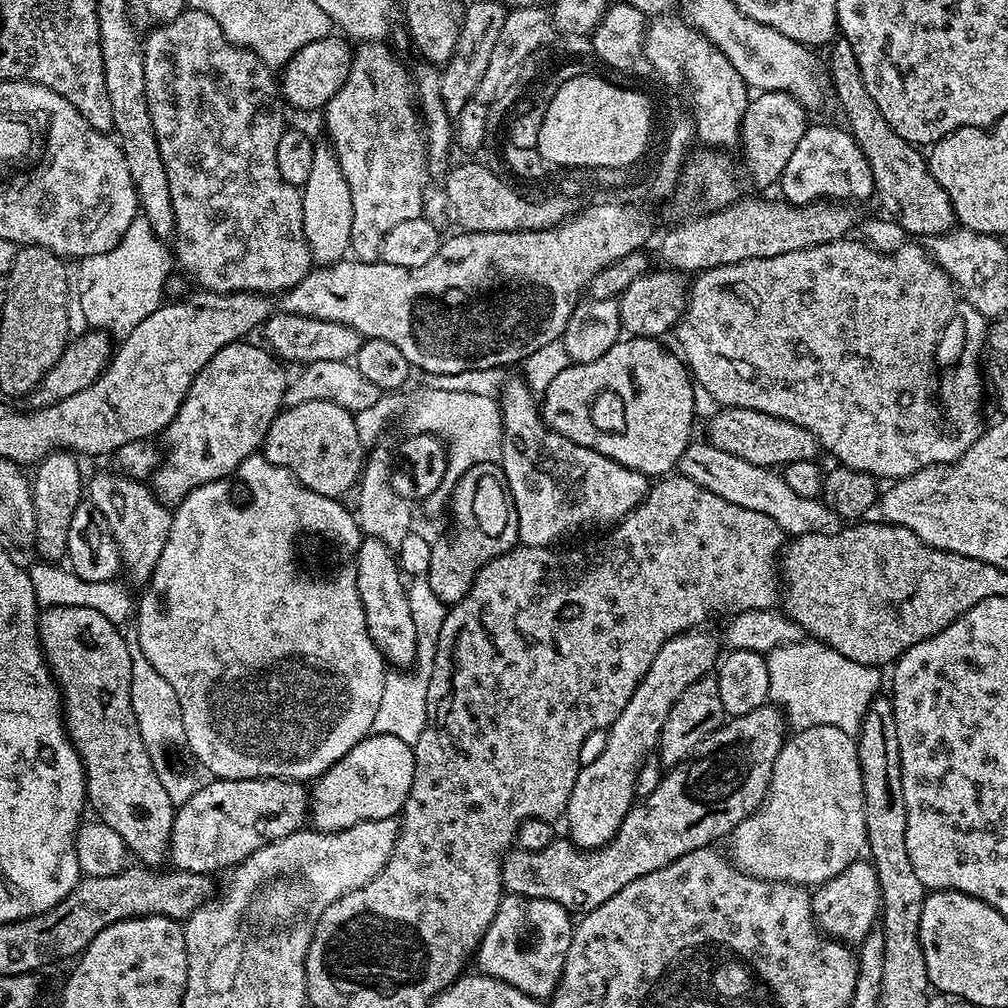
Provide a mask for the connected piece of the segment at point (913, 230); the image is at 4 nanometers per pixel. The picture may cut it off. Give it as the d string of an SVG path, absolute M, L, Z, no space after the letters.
M837 38L830 45L832 53L828 56L826 72L830 77L830 88L834 100L840 103L840 112L844 115L843 123L858 142L866 162L870 164L870 174L874 178L874 196L880 199L887 215L899 224L909 237L929 238L946 235L957 227L954 206L938 186L938 182L928 170L925 153L917 145L906 142L882 118L874 98L866 90L866 82L862 78L860 63L856 51L850 46L847 38Z

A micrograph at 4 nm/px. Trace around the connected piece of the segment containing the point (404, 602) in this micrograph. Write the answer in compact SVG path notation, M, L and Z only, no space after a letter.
M364 538L356 555L356 585L358 598L362 598L362 610L366 614L366 630L393 669L408 670L416 662L416 631L414 614L410 614L408 589L405 577L396 562L393 549L378 538Z

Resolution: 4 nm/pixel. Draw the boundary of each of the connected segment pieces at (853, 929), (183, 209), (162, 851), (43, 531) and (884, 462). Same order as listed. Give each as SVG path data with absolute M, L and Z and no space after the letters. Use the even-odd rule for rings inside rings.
M867 859L855 860L842 874L830 878L811 893L812 910L819 929L841 944L859 946L877 927L882 915L876 868Z
M185 10L172 21L166 21L151 29L149 36L143 37L144 73L146 74L146 102L150 106L150 122L154 122L154 134L158 138L158 150L162 154L162 166L166 166L166 182L170 184L170 206L174 206L174 260L197 280L201 289L210 292L262 292L279 294L288 292L306 274L312 271L314 261L302 226L301 189L287 184L278 174L278 138L282 138L286 121L285 105L282 103L277 77L273 69L267 68L248 48L239 48L224 36L224 31L205 12Z
M54 606L45 608L39 613L36 629L40 635L40 649L44 651L44 659L48 661L48 667L52 670L52 677L56 680L56 685L60 688L60 698L64 705L64 728L68 731L68 737L72 739L72 744L76 748L76 753L80 756L80 761L84 767L84 790L86 793L86 804L89 809L94 811L95 819L102 821L118 838L122 838L124 847L128 849L133 857L136 856L141 865L153 870L159 869L160 864L169 859L172 846L172 823L176 817L176 808L173 807L169 795L166 794L165 787L160 783L158 774L151 764L151 758L146 750L146 743L142 740L139 733L138 720L134 716L134 709L131 706L130 684L131 684L131 656L126 646L126 638L123 631L110 618L103 614L98 614L98 610L90 610L90 606Z
M67 450L51 452L35 465L33 472L36 473L31 473L30 483L36 519L34 545L36 544L36 552L40 555L37 557L41 561L60 562L67 557L70 522L74 518L74 510L78 510L82 493L86 488L85 477L80 477L79 462L81 463L73 453Z
M845 238L832 241L829 244L810 246L806 250L790 250L790 254L778 254L774 258L754 258L753 260L738 262L737 264L708 268L704 272L699 273L691 281L688 289L688 308L684 311L683 318L680 319L679 324L674 329L674 337L676 336L677 342L680 343L680 348L678 347L679 355L682 357L693 381L699 387L705 388L710 394L710 398L716 400L717 405L725 408L749 408L750 410L758 410L762 414L770 414L774 418L782 418L786 422L794 422L798 426L810 430L810 434L814 434L814 438L820 443L821 449L825 453L829 452L836 459L833 461L837 465L845 468L853 468L859 472L865 472L866 474L879 478L881 481L888 480L887 482L895 482L897 480L904 480L912 474L918 474L919 471L926 470L927 468L939 468L954 464L974 446L974 442L978 442L978 438L986 430L984 416L980 413L980 403L984 400L984 388L986 392L986 380L982 375L981 357L986 352L988 333L990 331L989 321L970 302L964 300L951 277L944 272L944 269L934 261L932 256L921 245L920 248L916 245L919 243L904 242L896 252L879 252L878 249L872 248L871 245L865 243L863 239L852 239Z

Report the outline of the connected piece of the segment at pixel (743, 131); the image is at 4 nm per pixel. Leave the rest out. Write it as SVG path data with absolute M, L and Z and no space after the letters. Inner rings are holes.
M762 92L753 95L748 102L748 109L742 118L740 127L739 151L744 151L744 164L752 175L752 180L760 188L768 188L777 183L786 170L786 162L790 162L790 154L794 154L794 146L802 139L802 134L810 127L809 113L790 94L785 92Z

